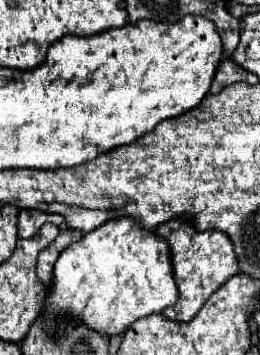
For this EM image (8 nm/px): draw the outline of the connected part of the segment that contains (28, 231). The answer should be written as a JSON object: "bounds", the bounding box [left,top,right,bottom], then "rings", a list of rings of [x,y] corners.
{"bounds":[19,210,63,238],"rings":[[[21,210],[19,212],[19,238],[33,238],[43,224],[63,224],[63,216],[57,214],[45,214],[39,210]]]}

